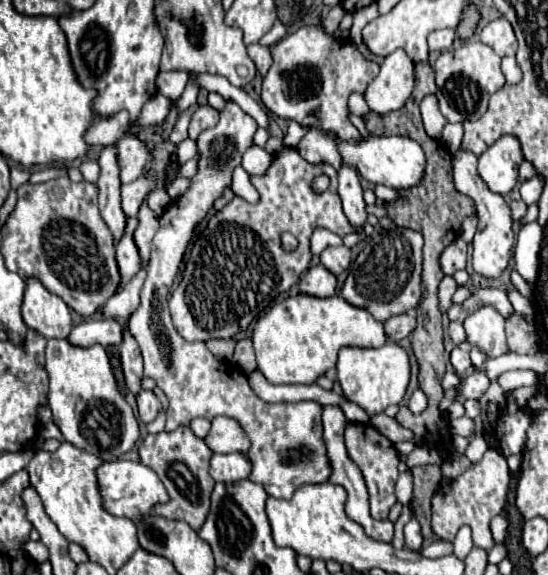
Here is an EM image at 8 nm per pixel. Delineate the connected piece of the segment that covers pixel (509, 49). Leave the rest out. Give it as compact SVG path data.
M504 17L488 23L480 31L480 41L490 45L500 57L504 57L504 55L516 55L516 49L518 49L518 41L514 37L512 25Z

